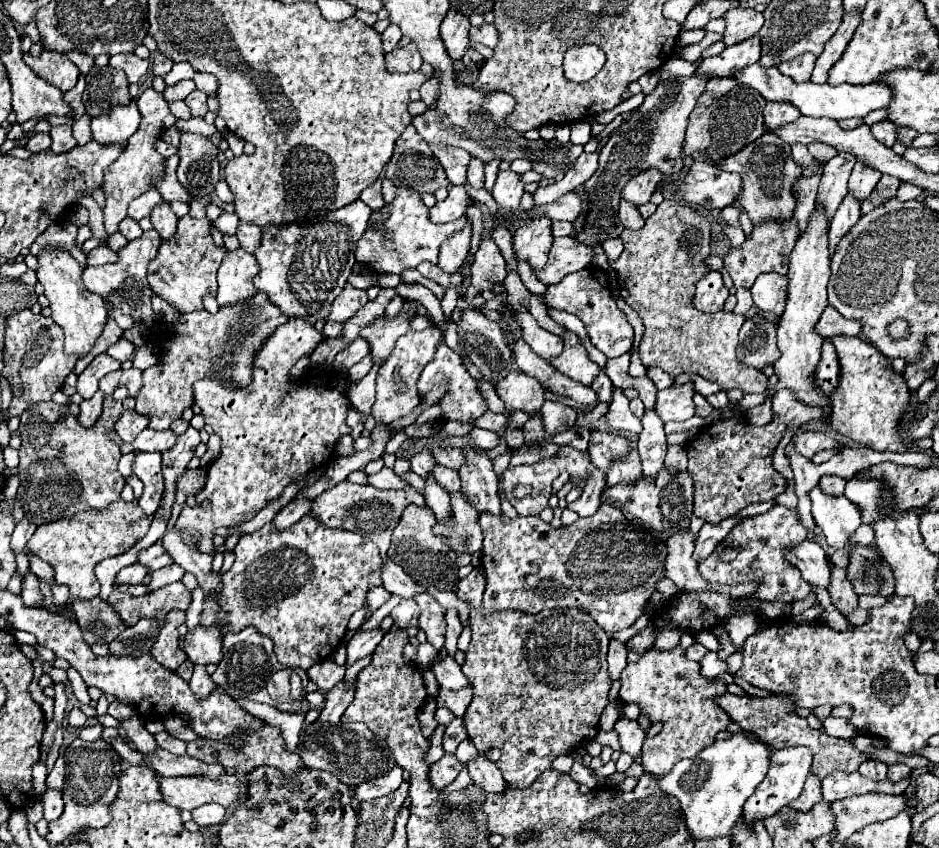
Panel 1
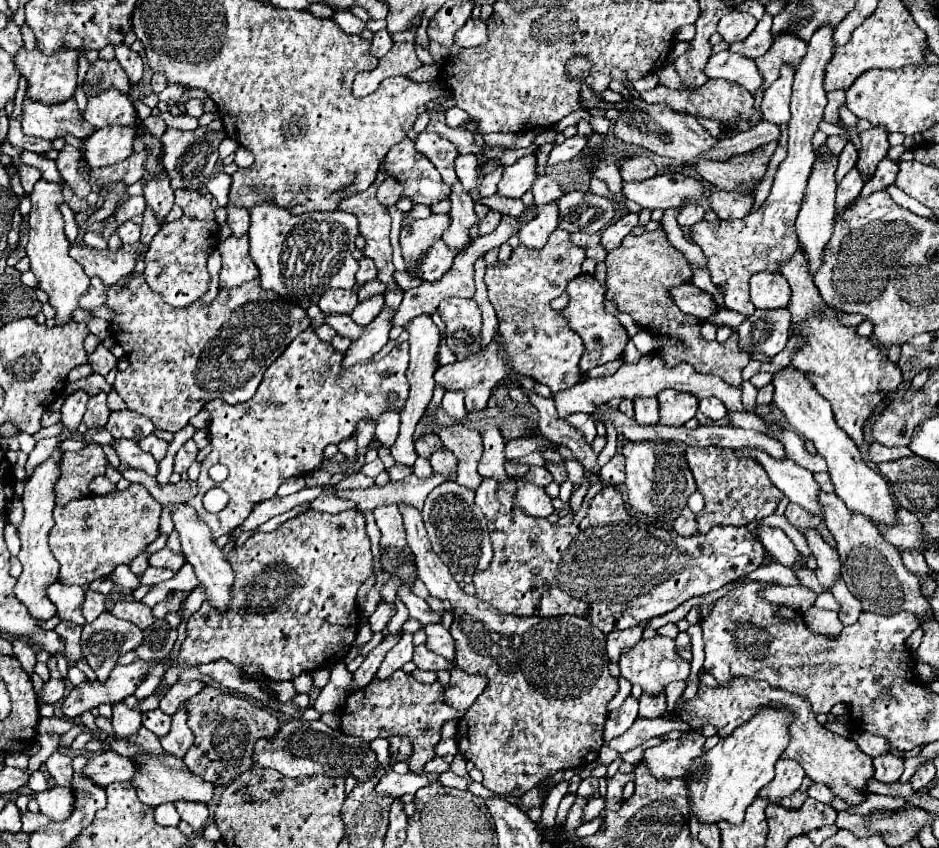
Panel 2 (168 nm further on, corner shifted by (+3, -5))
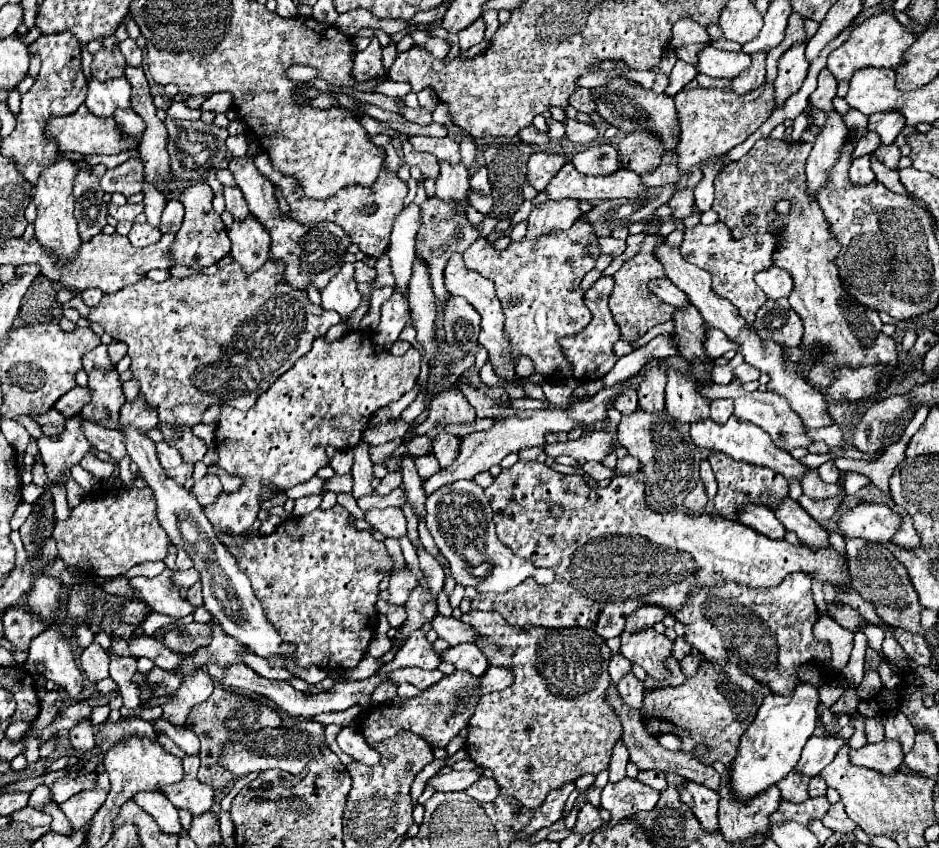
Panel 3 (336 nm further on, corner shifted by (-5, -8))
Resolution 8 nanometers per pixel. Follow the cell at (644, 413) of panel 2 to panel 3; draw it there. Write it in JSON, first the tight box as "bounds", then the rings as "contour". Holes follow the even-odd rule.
{"bounds":[638,367,666,413],"contour":[[[652,367],[646,373],[646,381],[638,387],[640,409],[648,413],[664,411],[664,387],[666,387],[666,373],[660,367]]]}

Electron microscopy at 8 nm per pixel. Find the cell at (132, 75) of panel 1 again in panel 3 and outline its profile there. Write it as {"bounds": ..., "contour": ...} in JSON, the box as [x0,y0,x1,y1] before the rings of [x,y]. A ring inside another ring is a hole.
{"bounds":[120,39,142,67],"contour":[[[126,39],[126,41],[122,41],[120,45],[120,51],[122,51],[122,55],[124,55],[124,59],[126,59],[126,63],[128,65],[138,65],[138,67],[142,67],[142,51],[140,51],[140,47],[136,45],[136,41],[134,39]]]}

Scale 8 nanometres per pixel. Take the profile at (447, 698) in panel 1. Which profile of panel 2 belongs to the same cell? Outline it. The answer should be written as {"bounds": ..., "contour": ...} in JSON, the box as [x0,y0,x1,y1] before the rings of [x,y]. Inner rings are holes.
{"bounds":[446,668,488,714],"contour":[[[460,668],[452,670],[452,678],[446,686],[446,700],[462,714],[472,706],[472,702],[484,692],[488,686],[488,678],[484,674],[468,674],[460,672]]]}

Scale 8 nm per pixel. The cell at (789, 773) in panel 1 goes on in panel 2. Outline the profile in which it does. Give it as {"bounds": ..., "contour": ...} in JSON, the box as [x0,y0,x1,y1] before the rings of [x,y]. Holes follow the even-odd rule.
{"bounds":[760,758,804,802],"contour":[[[782,758],[776,764],[774,780],[770,784],[766,784],[764,790],[760,790],[760,796],[768,798],[770,802],[778,802],[780,798],[796,792],[802,784],[802,778],[804,778],[804,768],[800,766],[800,762]]]}

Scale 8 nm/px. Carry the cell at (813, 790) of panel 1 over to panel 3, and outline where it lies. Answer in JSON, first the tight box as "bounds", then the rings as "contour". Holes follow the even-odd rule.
{"bounds":[776,771,810,804],"contour":[[[790,771],[784,779],[780,779],[776,787],[780,789],[781,798],[784,801],[799,804],[809,798],[808,783],[810,783],[810,777],[802,777],[796,771]]]}

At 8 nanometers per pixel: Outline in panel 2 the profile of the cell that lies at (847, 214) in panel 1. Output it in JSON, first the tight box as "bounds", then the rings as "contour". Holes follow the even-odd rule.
{"bounds":[836,168,864,212],"contour":[[[852,168],[852,170],[838,182],[838,190],[836,190],[836,210],[842,212],[844,208],[848,208],[848,204],[852,204],[852,198],[860,196],[862,186],[864,186],[864,180],[862,180],[858,168]]]}

